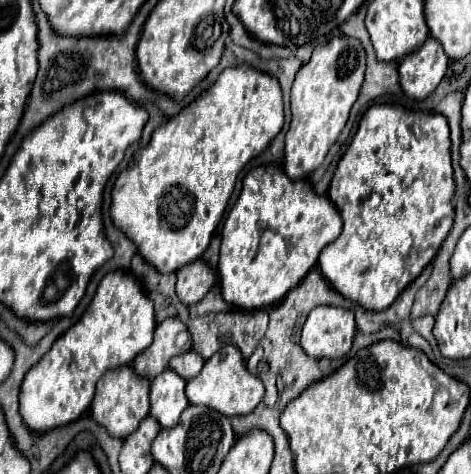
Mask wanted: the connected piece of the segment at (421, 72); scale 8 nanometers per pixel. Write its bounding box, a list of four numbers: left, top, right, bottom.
[400,38,450,98]

